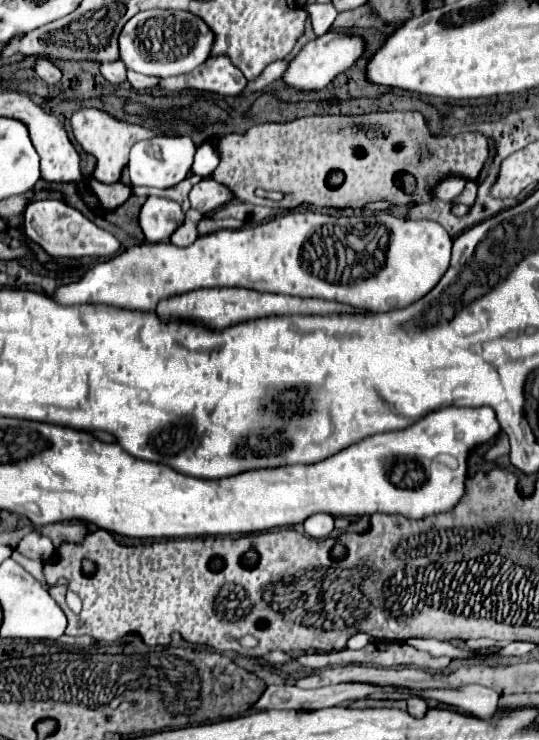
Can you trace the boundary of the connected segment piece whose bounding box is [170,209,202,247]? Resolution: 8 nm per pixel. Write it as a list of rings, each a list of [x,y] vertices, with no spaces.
[[[190,209],[190,211],[186,213],[184,225],[180,225],[180,227],[172,233],[170,241],[172,241],[174,245],[178,245],[178,247],[188,247],[190,243],[194,243],[194,241],[198,239],[196,223],[200,221],[200,217],[202,217],[202,215],[200,215],[196,209]]]

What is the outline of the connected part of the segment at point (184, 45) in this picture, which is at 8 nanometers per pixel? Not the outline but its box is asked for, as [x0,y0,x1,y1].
[120,11,214,77]

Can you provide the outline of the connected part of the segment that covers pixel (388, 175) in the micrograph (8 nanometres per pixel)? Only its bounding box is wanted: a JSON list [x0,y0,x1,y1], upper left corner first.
[212,113,488,209]

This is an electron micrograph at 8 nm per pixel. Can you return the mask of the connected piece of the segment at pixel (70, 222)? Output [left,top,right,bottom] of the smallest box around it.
[24,199,120,259]

